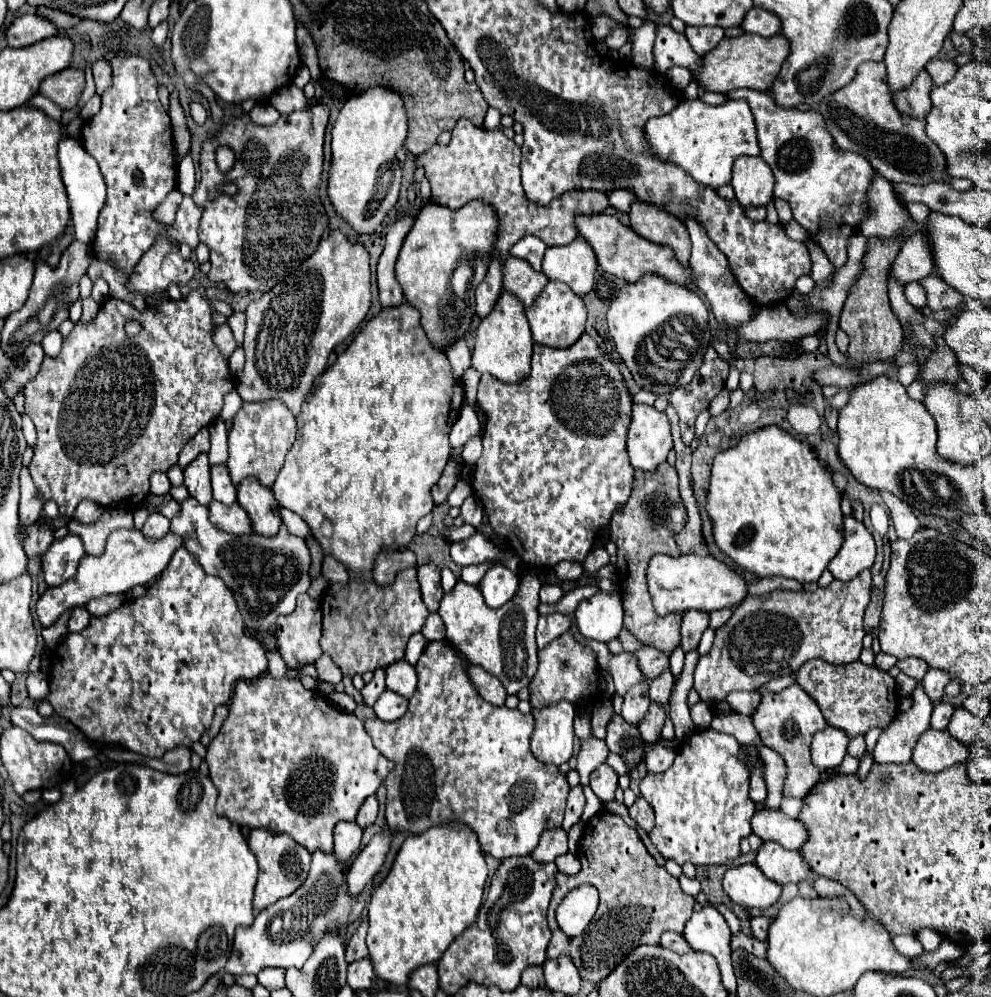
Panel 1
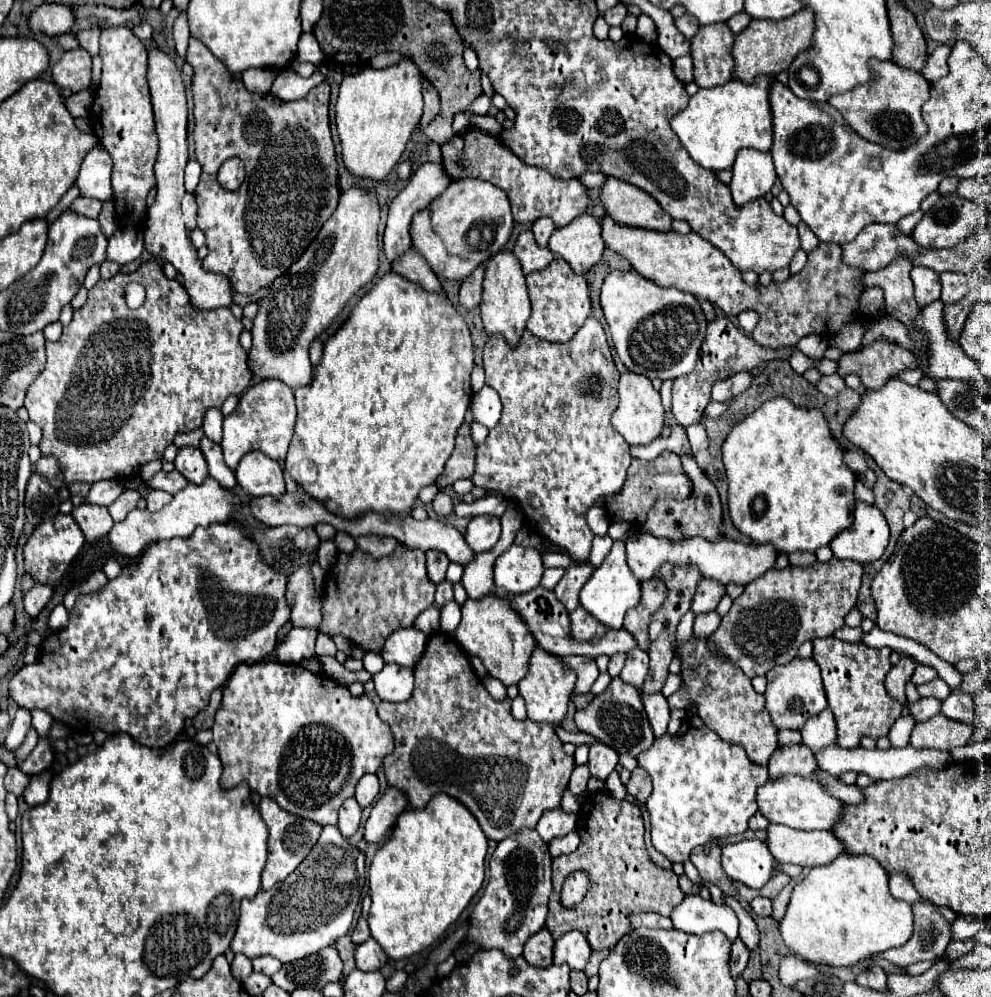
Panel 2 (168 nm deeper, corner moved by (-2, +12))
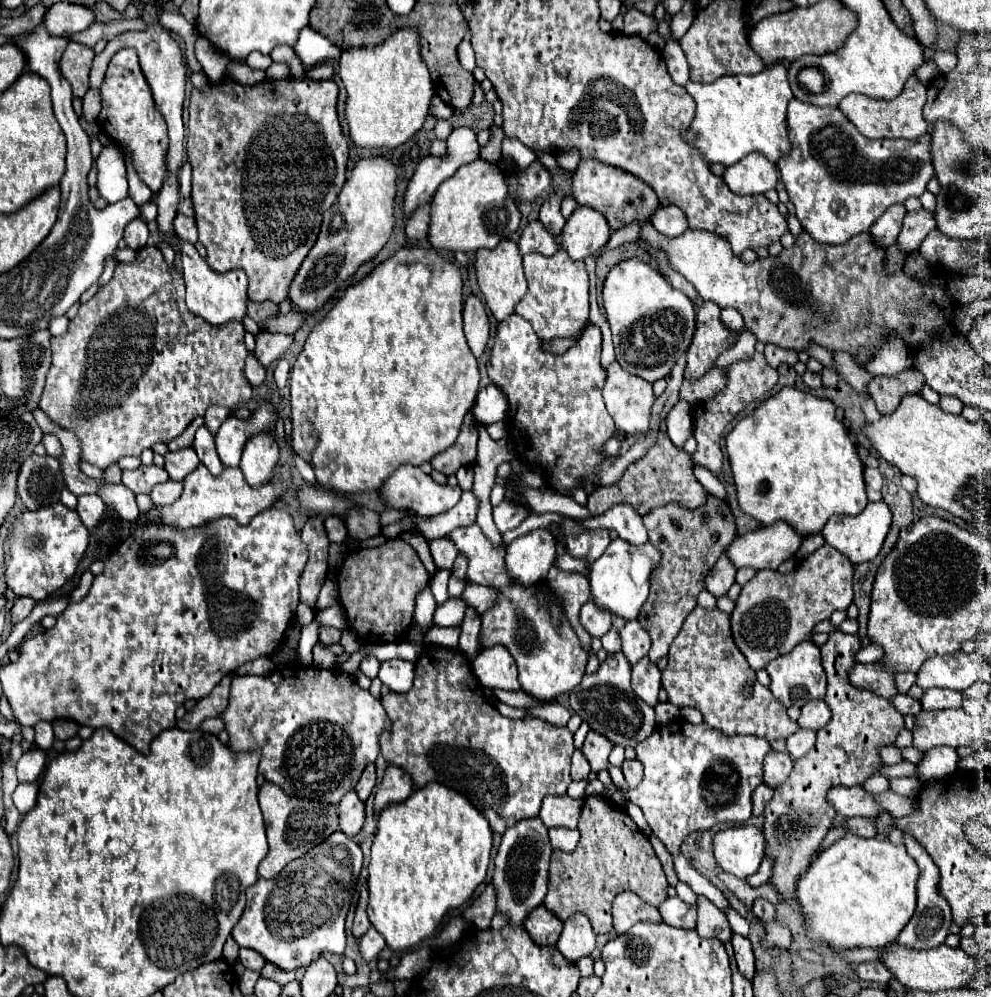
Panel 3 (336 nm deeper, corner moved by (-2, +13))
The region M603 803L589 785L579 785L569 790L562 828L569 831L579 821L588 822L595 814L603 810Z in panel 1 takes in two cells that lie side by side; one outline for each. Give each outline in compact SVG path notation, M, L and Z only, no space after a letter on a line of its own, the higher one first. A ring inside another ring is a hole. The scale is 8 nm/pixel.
M581 785L571 788L567 796L567 806L565 808L564 821L562 828L569 831L573 824L581 821L581 816L586 806L586 799L584 797Z
M581 785L584 797L586 799L586 806L581 816L581 821L588 822L595 814L598 814L603 810L603 803L599 801L596 794L593 794L593 790L589 785Z

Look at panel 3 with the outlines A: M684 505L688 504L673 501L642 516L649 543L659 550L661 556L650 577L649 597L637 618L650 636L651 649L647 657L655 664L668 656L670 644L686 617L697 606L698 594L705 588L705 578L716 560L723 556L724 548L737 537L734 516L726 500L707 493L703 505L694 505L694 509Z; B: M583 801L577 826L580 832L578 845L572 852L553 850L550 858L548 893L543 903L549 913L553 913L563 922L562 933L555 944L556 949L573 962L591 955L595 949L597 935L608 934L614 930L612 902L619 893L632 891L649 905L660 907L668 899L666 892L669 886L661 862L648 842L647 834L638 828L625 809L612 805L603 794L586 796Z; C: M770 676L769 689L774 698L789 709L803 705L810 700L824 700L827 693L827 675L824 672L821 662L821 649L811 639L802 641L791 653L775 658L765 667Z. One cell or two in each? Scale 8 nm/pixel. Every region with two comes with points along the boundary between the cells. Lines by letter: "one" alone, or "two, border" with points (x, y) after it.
A: one
B: two, border (563, 922), (572, 914), (581, 912), (588, 919), (596, 936)
C: one

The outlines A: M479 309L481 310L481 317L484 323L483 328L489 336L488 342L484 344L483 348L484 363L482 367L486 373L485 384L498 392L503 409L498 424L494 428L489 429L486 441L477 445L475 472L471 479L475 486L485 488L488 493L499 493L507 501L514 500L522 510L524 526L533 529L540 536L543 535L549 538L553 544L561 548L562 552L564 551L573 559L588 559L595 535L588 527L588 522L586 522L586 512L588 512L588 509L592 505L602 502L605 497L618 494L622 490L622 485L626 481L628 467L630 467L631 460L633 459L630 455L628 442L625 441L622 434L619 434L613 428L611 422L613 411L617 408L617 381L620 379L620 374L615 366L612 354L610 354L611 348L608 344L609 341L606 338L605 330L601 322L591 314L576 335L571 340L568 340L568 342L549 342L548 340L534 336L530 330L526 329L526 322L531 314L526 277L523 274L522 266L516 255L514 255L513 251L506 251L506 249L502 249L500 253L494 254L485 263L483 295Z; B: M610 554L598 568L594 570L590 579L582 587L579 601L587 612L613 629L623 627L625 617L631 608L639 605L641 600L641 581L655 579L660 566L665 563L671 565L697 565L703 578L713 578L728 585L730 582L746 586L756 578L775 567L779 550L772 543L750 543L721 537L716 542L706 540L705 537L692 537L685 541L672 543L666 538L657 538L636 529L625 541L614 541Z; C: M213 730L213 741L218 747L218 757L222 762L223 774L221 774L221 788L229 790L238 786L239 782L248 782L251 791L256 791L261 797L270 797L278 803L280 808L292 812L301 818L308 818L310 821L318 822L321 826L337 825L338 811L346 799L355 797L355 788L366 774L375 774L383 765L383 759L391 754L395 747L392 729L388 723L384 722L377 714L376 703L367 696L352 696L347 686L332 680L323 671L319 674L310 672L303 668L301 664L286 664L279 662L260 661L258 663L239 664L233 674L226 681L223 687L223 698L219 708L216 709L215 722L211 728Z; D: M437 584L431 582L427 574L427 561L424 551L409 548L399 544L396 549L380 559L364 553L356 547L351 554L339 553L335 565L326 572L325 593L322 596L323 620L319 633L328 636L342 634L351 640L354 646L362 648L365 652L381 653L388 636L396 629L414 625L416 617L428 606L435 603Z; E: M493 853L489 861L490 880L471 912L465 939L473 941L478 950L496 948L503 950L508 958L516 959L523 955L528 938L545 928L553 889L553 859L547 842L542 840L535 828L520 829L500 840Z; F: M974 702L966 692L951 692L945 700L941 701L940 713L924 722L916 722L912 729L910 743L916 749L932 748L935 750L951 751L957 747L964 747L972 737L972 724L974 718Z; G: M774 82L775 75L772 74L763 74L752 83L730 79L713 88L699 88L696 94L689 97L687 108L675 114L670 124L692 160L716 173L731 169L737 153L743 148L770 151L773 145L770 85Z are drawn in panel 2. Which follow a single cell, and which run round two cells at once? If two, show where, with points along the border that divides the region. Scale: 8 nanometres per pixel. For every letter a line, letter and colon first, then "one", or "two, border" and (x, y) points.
A: two, border (525, 328), (512, 346), (501, 333), (492, 333), (489, 336)
B: two, border (625, 541), (624, 547), (627, 564), (631, 571), (641, 580)
C: one
D: one
E: one
F: two, border (940, 713), (952, 719), (964, 721), (967, 724)
G: one

